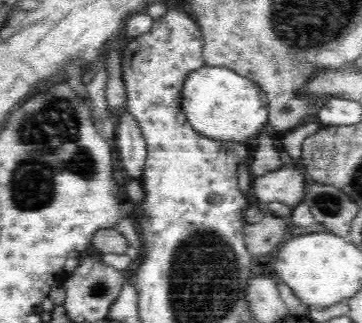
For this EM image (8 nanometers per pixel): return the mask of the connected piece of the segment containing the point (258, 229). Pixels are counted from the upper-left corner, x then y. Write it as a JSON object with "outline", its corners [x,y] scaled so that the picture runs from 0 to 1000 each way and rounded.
{"outline":[[[754,663],[732,672],[702,697],[674,703],[674,743],[696,793],[732,793],[768,771],[798,737],[790,672],[765,672]]]}

